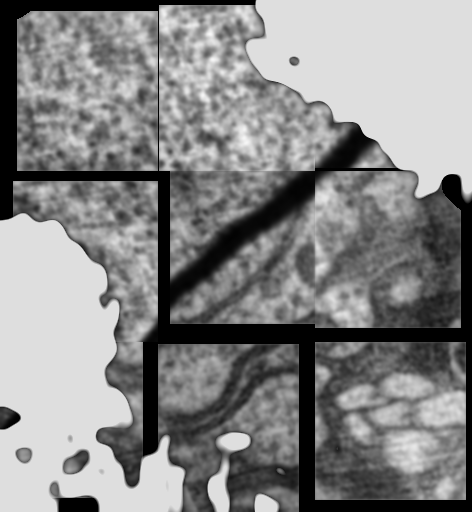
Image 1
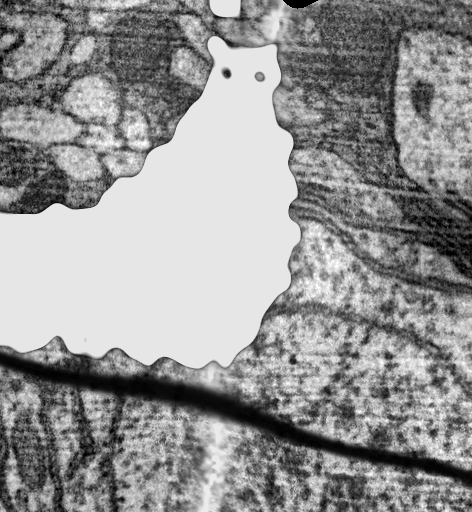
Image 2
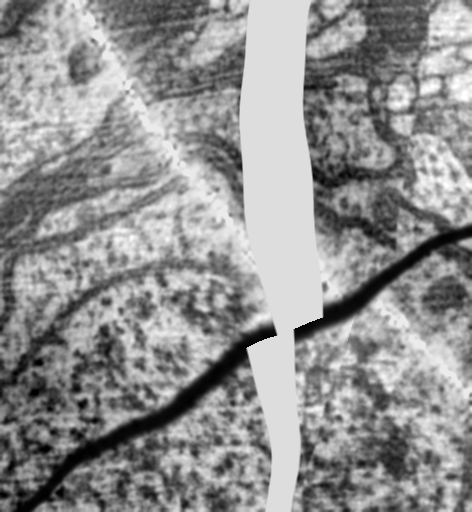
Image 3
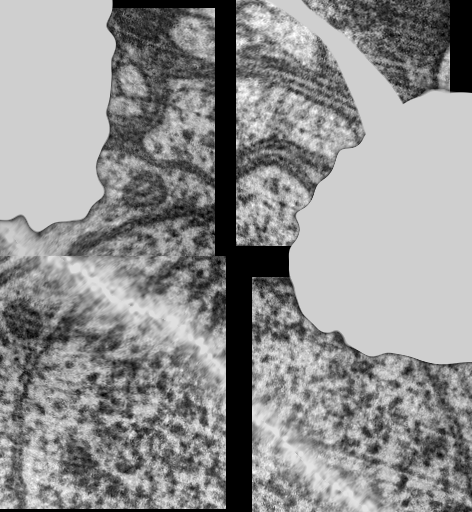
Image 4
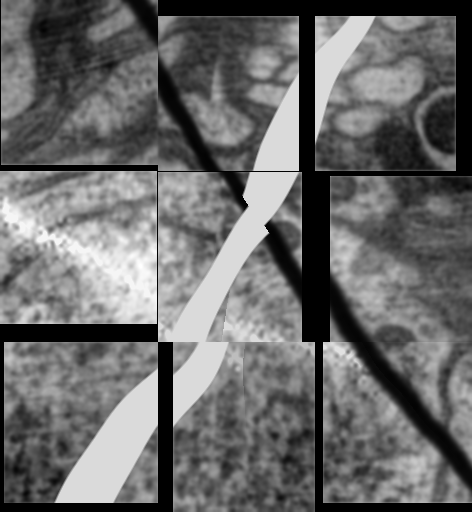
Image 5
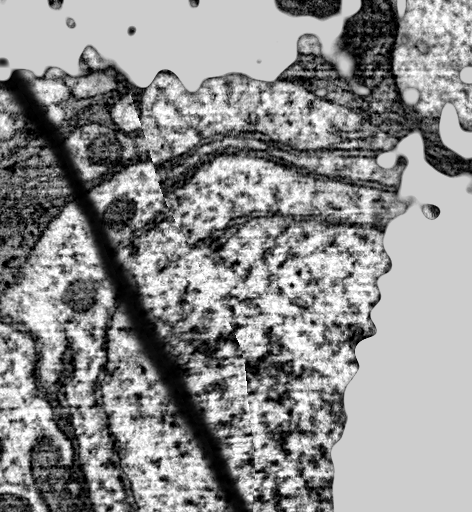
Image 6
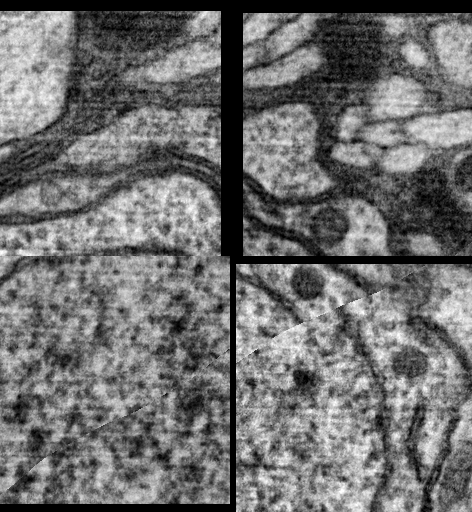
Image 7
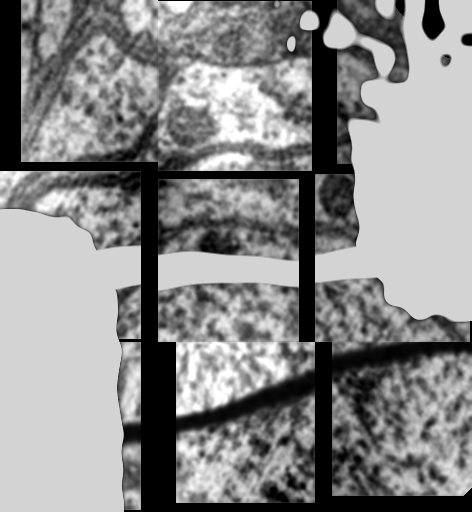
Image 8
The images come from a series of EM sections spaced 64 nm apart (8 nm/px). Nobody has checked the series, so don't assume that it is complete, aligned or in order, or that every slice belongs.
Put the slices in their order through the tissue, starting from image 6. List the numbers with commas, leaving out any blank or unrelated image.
6, 5, 1, 7, 2, 3, 4, 8

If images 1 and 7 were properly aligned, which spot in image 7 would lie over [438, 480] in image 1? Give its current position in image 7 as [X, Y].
[408, 65]

